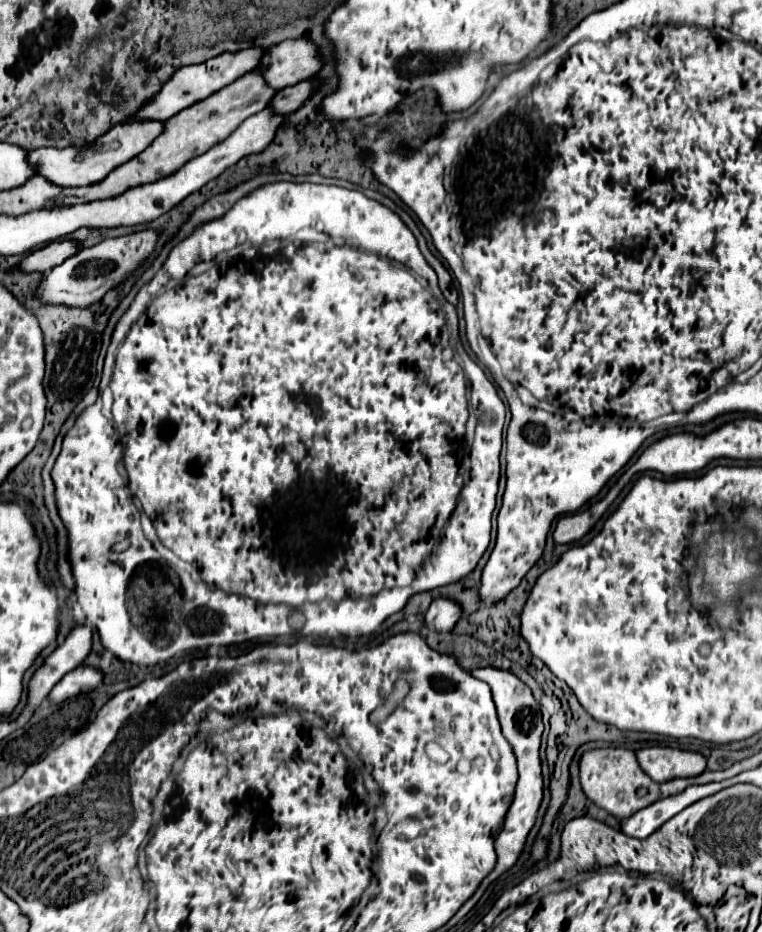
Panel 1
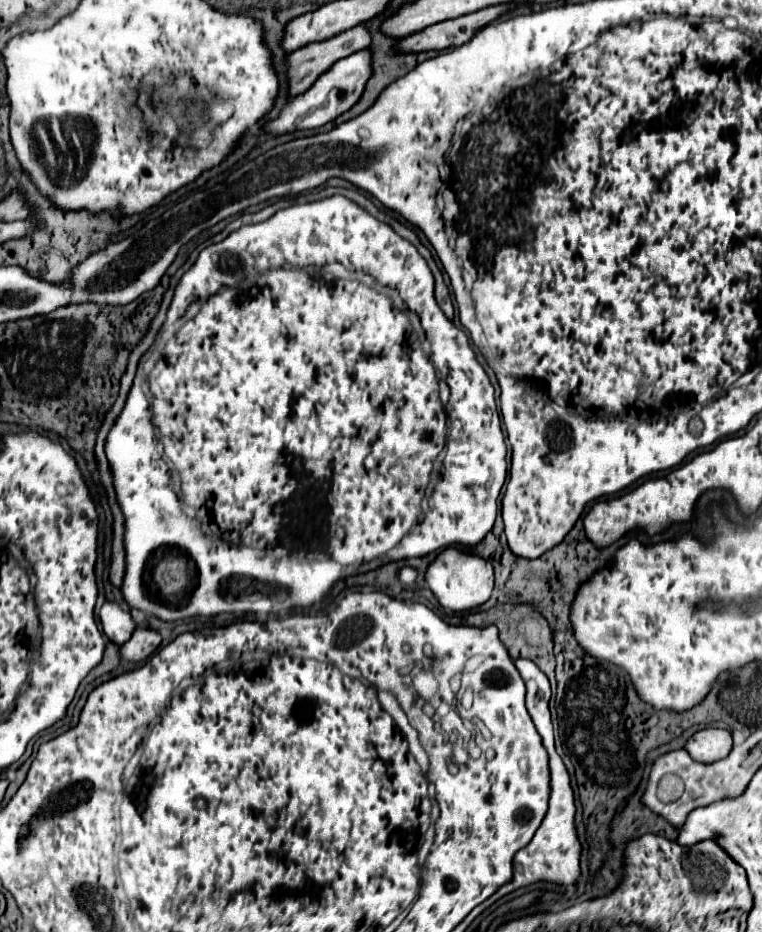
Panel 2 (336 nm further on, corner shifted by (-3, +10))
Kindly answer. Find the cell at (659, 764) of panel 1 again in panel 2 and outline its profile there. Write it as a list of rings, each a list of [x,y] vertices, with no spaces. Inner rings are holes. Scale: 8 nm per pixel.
[[[705,728],[695,732],[685,750],[691,754],[691,758],[699,760],[699,762],[717,762],[723,760],[733,748],[733,740],[731,734],[727,730],[721,728]]]

